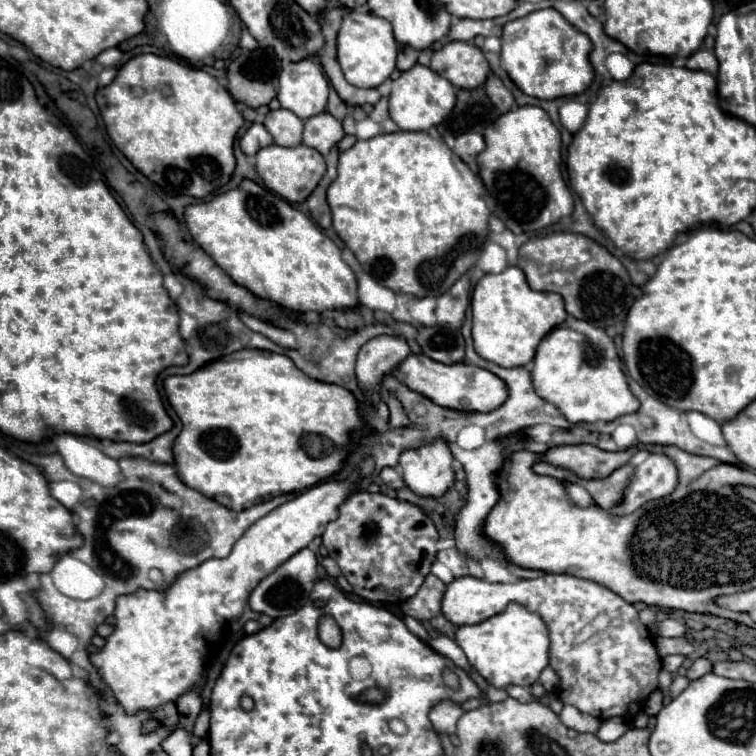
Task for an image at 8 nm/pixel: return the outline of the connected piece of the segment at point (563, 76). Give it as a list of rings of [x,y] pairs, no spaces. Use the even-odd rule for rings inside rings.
[[[539,9],[521,19],[505,23],[501,41],[501,69],[505,69],[515,85],[531,97],[557,99],[579,95],[593,81],[593,69],[589,63],[591,39],[585,33],[579,33],[555,9]],[[511,51],[521,51],[523,57],[511,57]]]

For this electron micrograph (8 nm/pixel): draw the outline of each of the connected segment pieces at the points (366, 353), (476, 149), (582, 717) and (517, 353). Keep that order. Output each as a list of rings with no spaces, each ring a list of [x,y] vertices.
[[[379,335],[369,339],[357,357],[357,381],[363,391],[377,387],[381,379],[391,373],[409,353],[409,345],[401,337]]]
[[[463,133],[455,139],[455,147],[453,147],[453,153],[459,155],[465,163],[475,163],[477,155],[483,151],[483,135],[479,133]]]
[[[563,705],[561,713],[559,713],[559,719],[565,727],[571,727],[575,729],[577,733],[595,733],[601,725],[599,719],[587,715],[587,713],[581,713],[579,709],[575,709],[573,705]]]
[[[507,267],[501,273],[483,275],[473,289],[471,311],[475,351],[483,359],[503,367],[531,363],[531,357],[535,357],[535,345],[539,345],[539,341],[567,317],[563,297],[559,297],[559,293],[533,291],[519,267]]]

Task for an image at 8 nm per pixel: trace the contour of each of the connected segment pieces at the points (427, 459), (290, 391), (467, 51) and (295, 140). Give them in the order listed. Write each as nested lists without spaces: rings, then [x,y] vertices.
[[[433,441],[419,449],[403,451],[399,471],[405,485],[419,497],[441,497],[455,481],[451,469],[453,455],[443,441]]]
[[[241,349],[207,363],[191,375],[167,377],[165,393],[183,429],[175,441],[175,465],[181,481],[213,501],[241,511],[283,493],[305,491],[339,473],[351,451],[351,437],[365,433],[357,397],[335,383],[323,383],[301,369],[287,355]]]
[[[451,41],[435,51],[429,67],[461,89],[475,89],[485,83],[489,63],[479,47],[467,41]]]
[[[287,109],[269,111],[265,115],[265,119],[263,119],[263,125],[273,135],[277,145],[291,147],[291,145],[299,145],[301,143],[303,119],[295,117],[295,113],[287,111]]]

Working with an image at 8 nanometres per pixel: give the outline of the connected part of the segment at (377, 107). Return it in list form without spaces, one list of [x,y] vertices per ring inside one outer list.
[[[381,97],[381,99],[373,105],[373,111],[369,113],[369,117],[375,119],[375,121],[383,121],[383,119],[389,117],[389,113],[387,113],[387,97]]]

